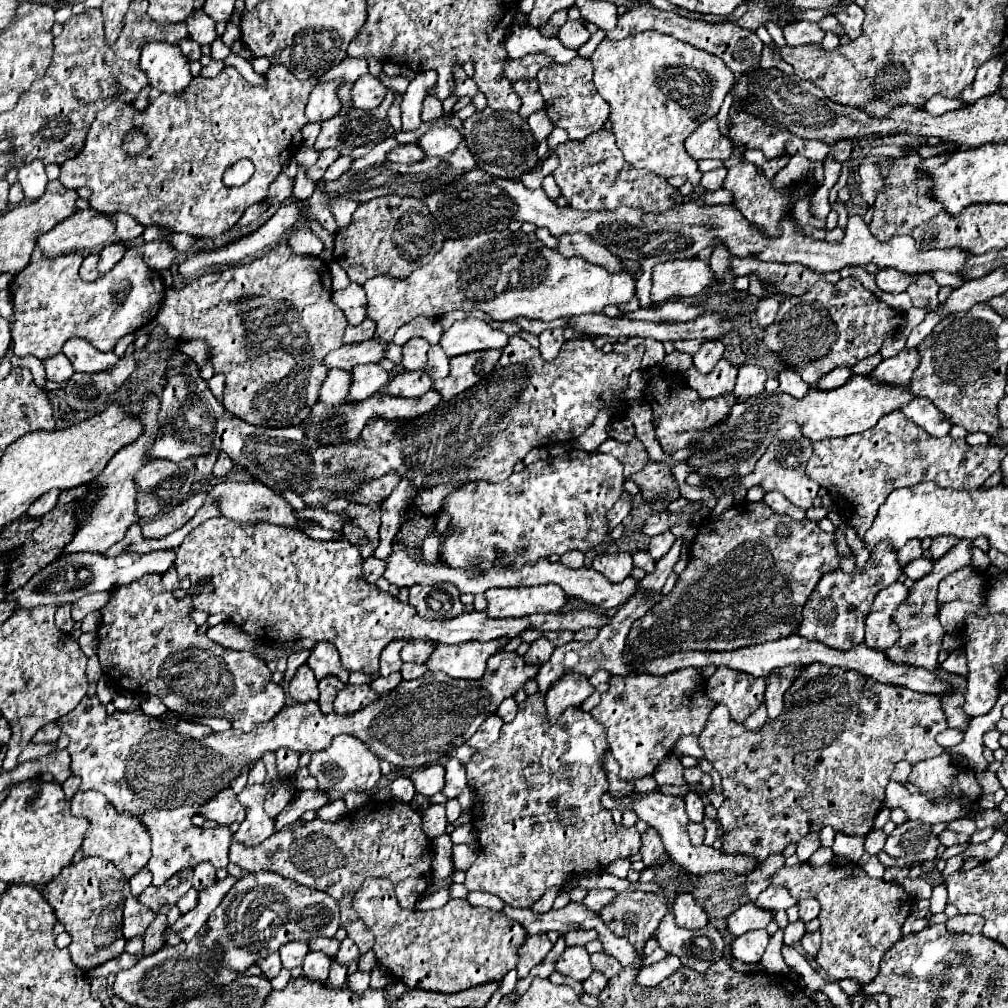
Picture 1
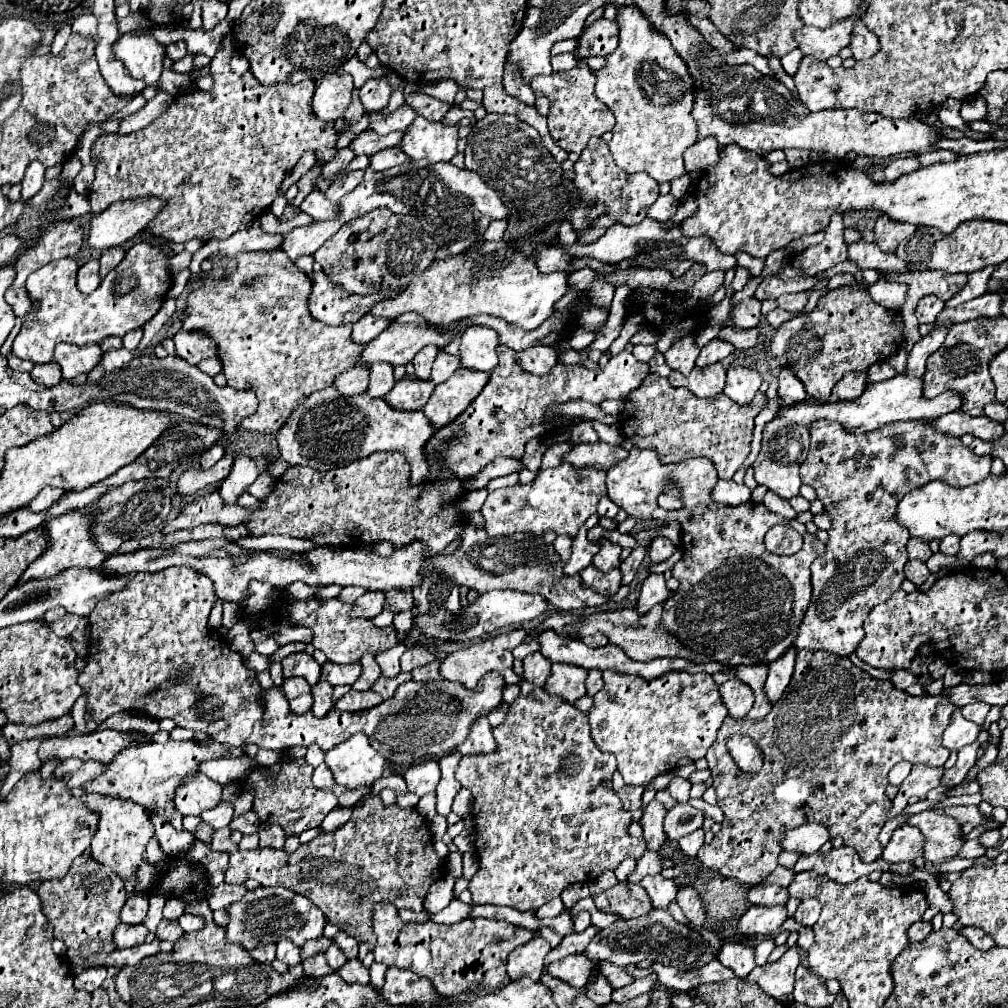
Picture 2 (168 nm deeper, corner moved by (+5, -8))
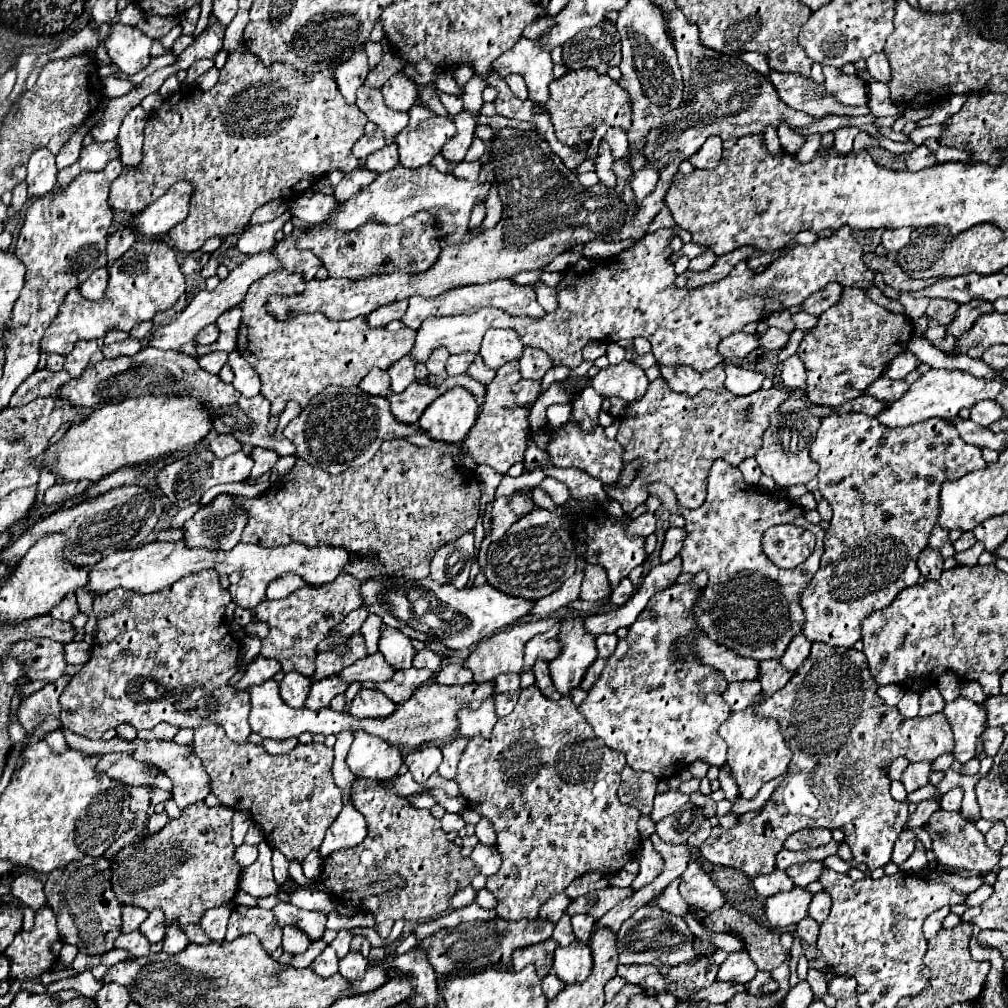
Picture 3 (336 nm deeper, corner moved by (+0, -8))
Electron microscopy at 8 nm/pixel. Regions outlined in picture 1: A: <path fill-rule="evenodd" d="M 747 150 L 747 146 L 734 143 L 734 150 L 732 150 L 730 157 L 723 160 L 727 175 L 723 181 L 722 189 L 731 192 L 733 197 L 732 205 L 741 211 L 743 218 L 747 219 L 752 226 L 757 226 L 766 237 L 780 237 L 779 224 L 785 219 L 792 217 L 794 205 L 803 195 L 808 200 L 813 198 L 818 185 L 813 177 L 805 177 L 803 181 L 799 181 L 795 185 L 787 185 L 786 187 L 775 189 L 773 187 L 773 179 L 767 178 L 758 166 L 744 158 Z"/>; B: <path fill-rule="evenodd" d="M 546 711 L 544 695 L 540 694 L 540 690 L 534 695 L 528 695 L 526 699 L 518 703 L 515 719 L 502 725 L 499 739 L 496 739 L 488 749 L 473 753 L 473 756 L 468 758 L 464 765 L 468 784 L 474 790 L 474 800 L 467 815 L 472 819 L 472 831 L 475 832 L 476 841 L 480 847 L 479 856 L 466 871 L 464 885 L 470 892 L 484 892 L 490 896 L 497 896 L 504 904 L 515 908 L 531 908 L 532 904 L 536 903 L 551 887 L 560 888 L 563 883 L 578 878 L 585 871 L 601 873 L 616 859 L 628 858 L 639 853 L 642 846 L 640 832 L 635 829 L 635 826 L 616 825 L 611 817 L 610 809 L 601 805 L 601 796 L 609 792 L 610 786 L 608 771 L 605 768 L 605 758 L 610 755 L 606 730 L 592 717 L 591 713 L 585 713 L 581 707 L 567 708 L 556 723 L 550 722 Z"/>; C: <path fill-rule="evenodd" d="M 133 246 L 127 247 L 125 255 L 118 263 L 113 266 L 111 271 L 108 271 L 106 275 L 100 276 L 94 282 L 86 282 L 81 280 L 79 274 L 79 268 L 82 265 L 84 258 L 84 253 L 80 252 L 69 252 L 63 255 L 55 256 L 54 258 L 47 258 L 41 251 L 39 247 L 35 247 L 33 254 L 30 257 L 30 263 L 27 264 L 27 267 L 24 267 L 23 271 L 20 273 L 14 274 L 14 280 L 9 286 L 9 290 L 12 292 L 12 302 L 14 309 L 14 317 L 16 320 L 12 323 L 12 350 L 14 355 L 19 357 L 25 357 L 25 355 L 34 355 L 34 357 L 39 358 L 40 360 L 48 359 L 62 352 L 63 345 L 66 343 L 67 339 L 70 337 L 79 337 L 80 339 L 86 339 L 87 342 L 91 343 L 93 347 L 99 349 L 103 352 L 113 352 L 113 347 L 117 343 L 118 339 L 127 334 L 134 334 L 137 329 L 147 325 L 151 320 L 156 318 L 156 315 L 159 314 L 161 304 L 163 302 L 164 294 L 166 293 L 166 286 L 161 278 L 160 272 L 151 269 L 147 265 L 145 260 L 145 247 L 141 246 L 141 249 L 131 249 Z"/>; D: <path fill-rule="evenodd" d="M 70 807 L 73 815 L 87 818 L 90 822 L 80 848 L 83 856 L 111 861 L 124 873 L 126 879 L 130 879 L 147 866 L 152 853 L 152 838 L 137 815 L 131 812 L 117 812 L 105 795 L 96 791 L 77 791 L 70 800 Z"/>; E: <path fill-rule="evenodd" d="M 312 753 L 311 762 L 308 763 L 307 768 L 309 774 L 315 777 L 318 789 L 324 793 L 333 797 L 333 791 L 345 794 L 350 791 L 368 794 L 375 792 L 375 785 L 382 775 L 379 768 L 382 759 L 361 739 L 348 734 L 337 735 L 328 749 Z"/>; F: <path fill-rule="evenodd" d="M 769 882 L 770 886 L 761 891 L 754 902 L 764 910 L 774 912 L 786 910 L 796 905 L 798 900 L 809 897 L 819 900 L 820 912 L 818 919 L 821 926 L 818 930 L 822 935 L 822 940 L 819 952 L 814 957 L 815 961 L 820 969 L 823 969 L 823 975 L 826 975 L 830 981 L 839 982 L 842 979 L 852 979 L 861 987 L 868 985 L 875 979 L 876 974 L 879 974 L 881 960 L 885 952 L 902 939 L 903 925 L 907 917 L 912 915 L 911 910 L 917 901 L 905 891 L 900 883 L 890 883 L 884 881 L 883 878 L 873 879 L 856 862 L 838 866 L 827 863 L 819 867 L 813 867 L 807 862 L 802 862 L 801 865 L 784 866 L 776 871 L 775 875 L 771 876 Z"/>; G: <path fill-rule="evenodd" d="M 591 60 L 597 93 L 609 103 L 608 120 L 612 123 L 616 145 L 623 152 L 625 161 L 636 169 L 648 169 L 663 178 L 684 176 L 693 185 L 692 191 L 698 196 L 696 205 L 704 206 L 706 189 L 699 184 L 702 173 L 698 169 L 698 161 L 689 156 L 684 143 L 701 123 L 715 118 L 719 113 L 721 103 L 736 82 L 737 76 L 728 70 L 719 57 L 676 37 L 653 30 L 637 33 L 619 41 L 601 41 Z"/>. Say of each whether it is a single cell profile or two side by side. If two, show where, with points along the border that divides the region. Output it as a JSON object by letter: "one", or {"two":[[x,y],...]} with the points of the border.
{"A":"one","B":"one","C":"one","D":"one","E":"one","F":{"two":[[770,885],[782,885],[797,900]]},"G":"one"}

